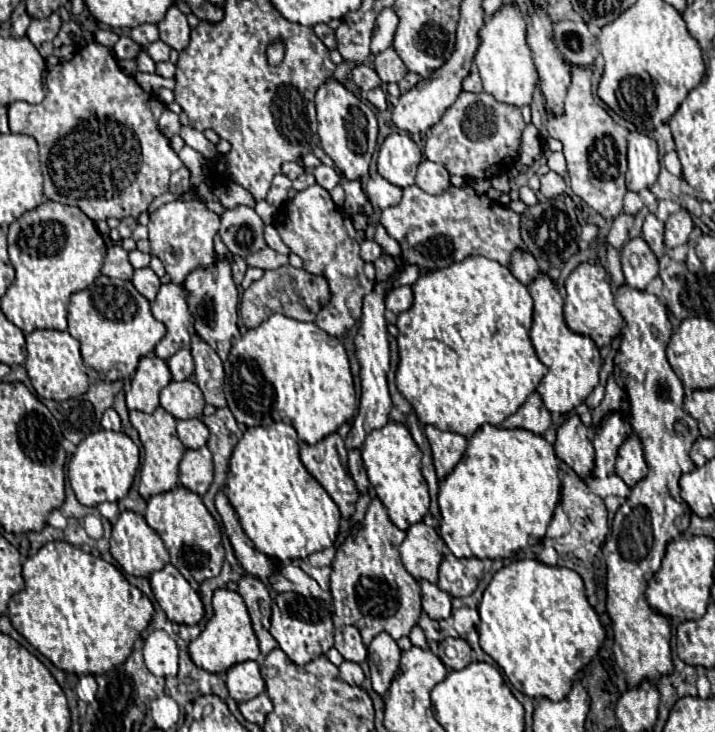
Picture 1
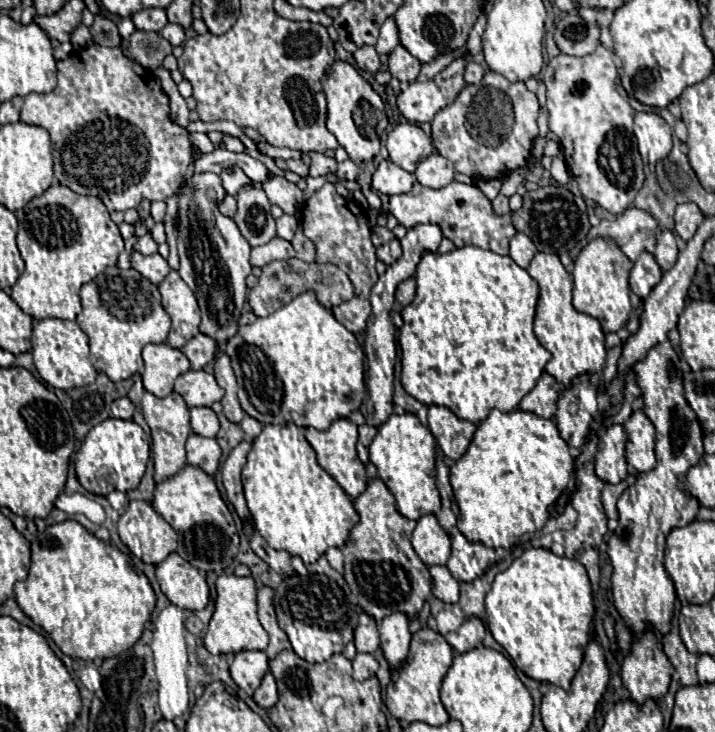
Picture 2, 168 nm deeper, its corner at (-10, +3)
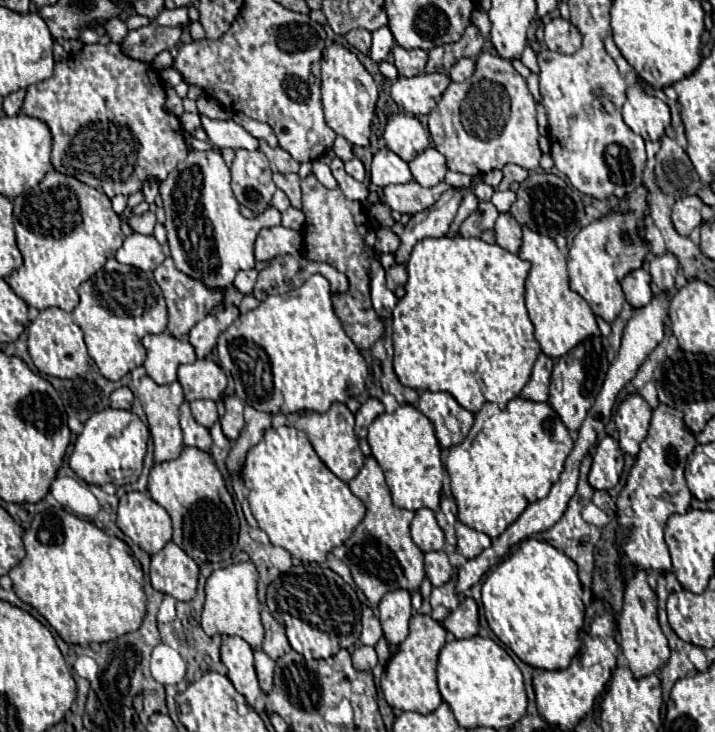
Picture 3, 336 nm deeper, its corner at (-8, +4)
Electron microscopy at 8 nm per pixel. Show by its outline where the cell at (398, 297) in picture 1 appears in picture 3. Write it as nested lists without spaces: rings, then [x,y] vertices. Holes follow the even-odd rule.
[[[392,265],[390,269],[386,269],[386,285],[396,297],[404,295],[404,283],[406,283],[406,267],[404,265]]]

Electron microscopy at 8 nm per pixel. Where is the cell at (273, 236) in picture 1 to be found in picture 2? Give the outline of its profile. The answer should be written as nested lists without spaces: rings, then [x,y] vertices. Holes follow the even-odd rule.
[[[284,214],[282,218],[276,220],[276,236],[280,236],[280,238],[284,238],[284,240],[290,242],[294,238],[296,230],[298,230],[298,220],[294,216]]]

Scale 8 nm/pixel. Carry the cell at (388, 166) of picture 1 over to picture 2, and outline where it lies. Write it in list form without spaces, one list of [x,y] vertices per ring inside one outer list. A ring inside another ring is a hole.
[[[398,124],[386,140],[386,148],[390,154],[390,160],[394,164],[400,164],[406,172],[414,174],[416,164],[424,158],[428,158],[434,148],[432,148],[432,138],[424,134],[424,130],[418,124]]]

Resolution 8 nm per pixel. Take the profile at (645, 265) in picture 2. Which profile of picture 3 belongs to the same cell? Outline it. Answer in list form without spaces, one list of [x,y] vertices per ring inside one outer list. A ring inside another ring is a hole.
[[[644,269],[632,271],[624,277],[622,289],[626,295],[626,301],[632,305],[632,309],[646,307],[652,299],[652,287],[650,287],[650,275]]]

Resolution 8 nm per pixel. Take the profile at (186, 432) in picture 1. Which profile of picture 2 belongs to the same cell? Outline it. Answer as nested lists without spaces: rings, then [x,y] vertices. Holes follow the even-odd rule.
[[[190,408],[190,424],[194,434],[206,436],[206,438],[214,438],[216,432],[220,430],[218,418],[212,412],[212,408]]]

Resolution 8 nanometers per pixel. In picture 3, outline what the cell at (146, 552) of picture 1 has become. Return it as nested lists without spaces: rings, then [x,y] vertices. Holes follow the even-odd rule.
[[[132,491],[120,497],[116,525],[146,553],[158,553],[172,539],[170,515],[146,493]]]

